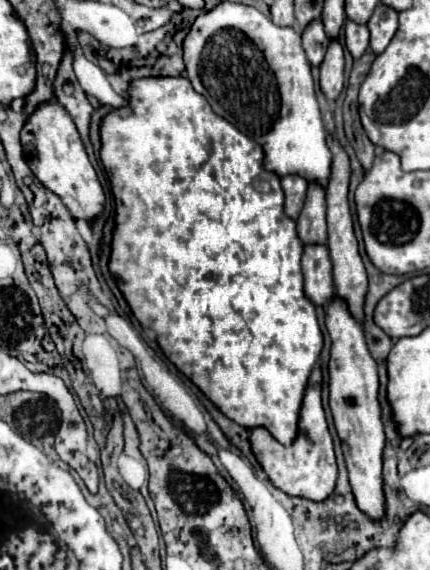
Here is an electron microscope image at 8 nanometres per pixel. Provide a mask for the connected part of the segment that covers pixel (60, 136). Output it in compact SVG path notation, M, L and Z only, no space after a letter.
M58 102L42 104L42 108L38 108L38 112L34 112L26 120L22 130L22 146L34 176L42 182L44 188L54 192L62 200L74 220L78 218L90 224L102 216L106 204L104 190L88 160L80 134L70 120L70 114Z

